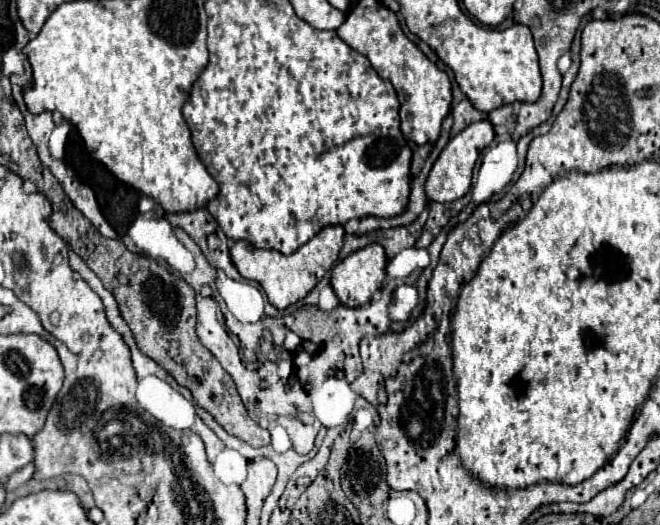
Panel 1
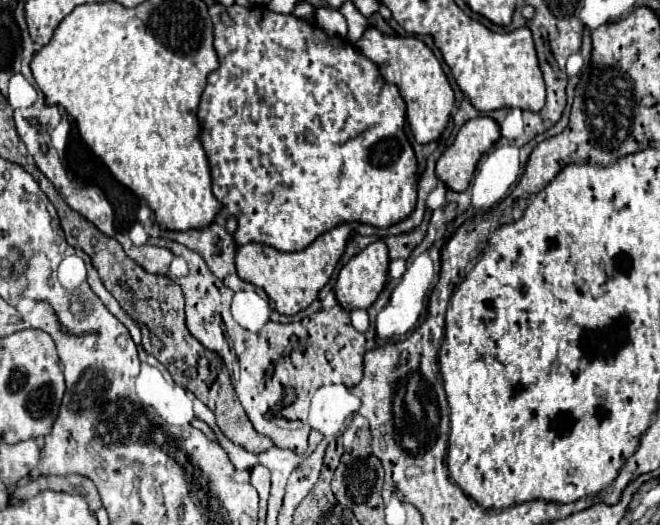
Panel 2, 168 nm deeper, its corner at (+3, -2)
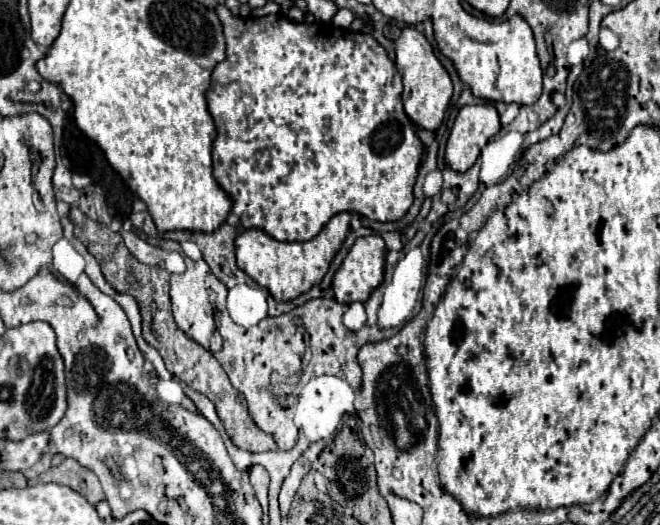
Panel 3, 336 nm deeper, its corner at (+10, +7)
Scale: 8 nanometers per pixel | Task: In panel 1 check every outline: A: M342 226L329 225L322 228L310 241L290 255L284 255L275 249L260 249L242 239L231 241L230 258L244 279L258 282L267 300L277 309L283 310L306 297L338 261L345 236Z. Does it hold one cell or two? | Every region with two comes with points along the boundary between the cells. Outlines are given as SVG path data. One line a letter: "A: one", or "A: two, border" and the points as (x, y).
A: one

